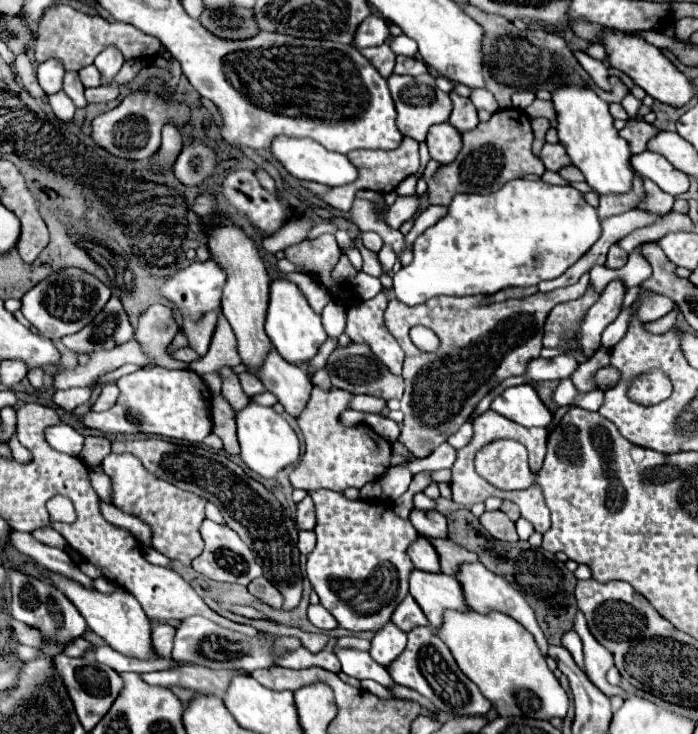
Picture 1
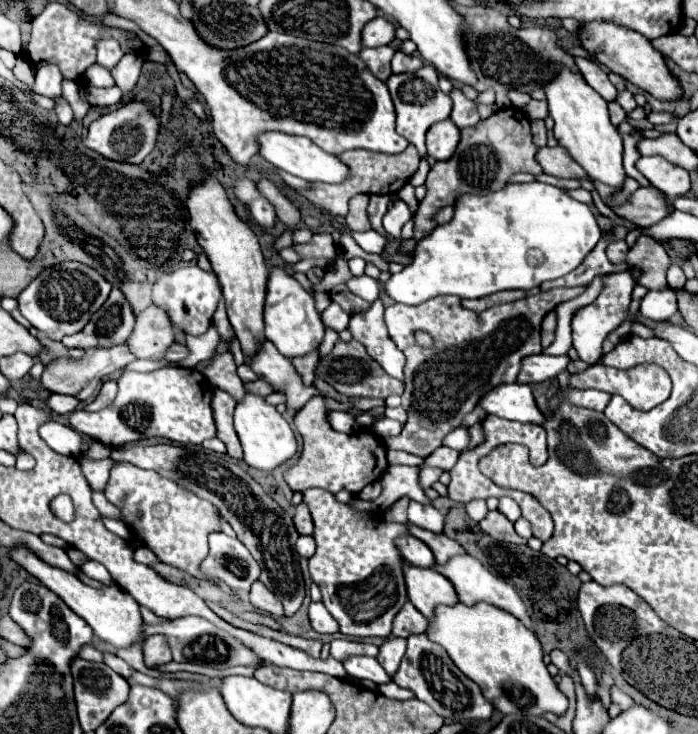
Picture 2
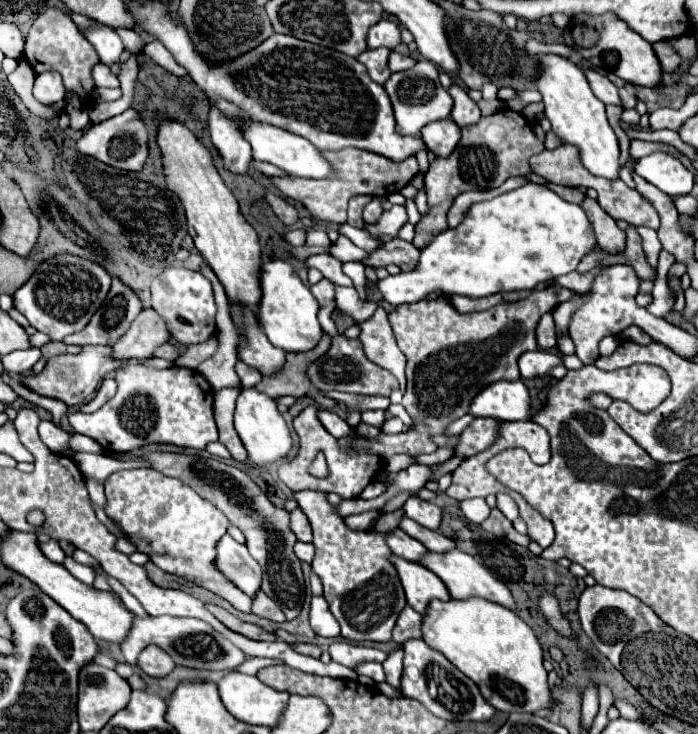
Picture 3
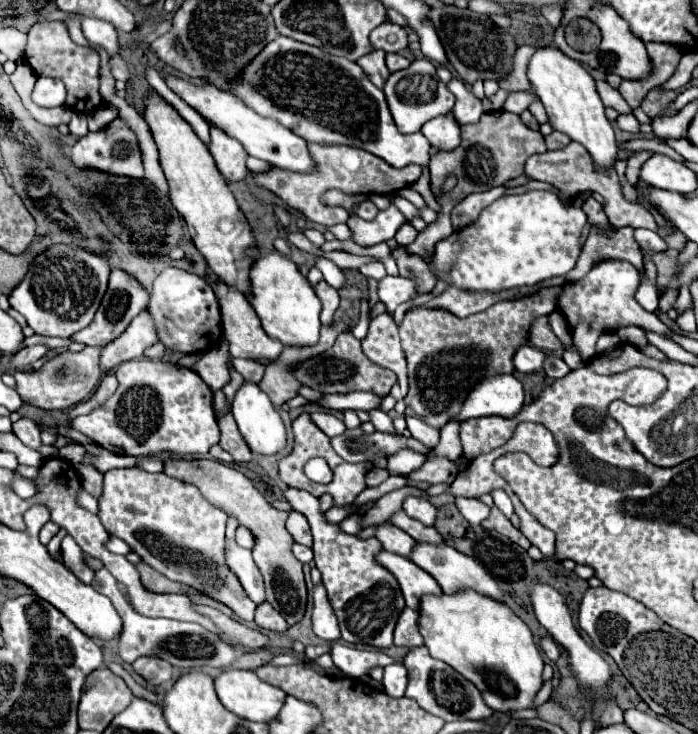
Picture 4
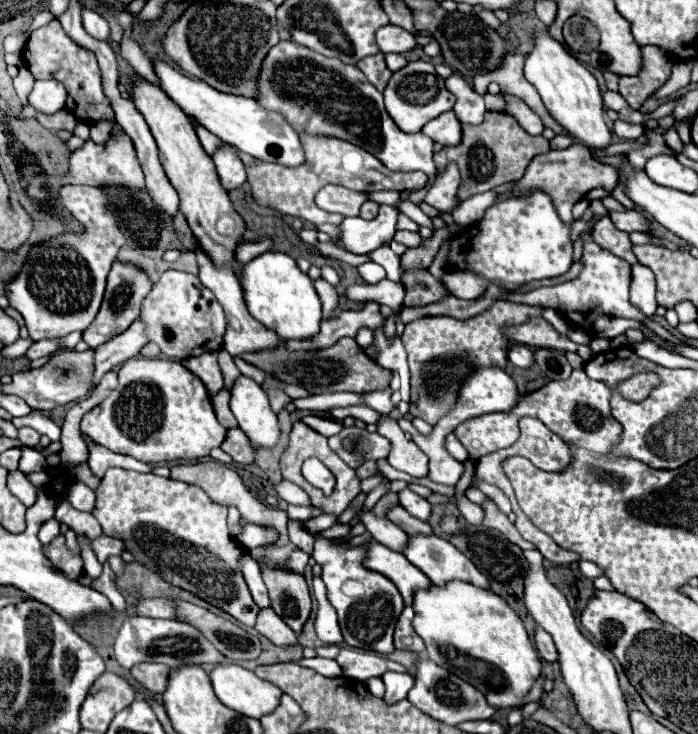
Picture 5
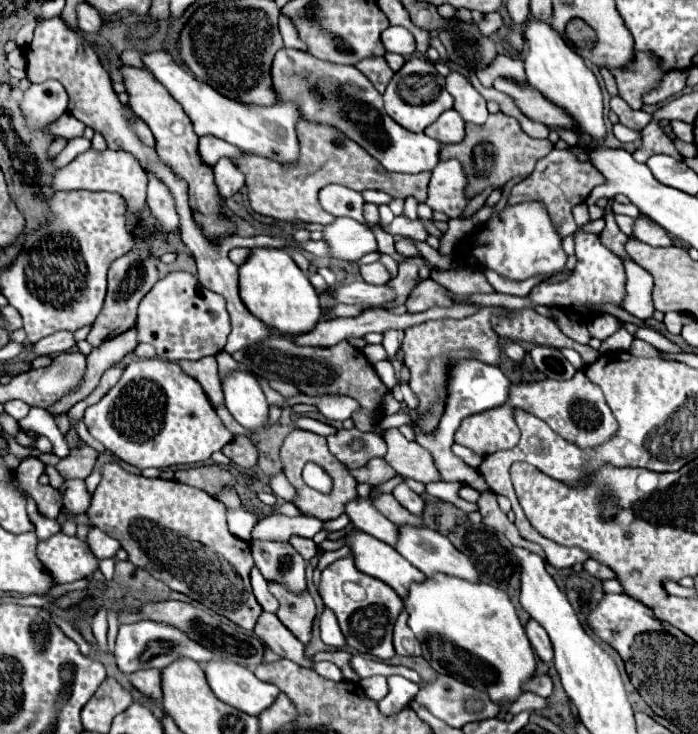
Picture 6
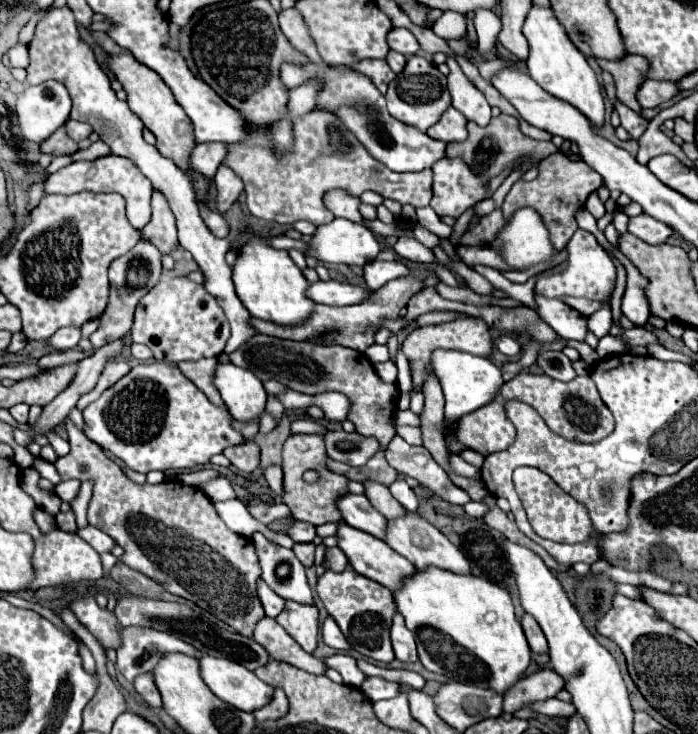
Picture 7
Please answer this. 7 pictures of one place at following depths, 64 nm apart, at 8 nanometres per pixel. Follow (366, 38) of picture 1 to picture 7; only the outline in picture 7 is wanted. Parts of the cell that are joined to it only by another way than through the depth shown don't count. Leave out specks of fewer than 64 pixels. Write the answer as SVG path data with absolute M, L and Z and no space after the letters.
M394 28L388 34L388 46L404 56L414 56L420 50L420 44L416 46L416 38L406 28Z

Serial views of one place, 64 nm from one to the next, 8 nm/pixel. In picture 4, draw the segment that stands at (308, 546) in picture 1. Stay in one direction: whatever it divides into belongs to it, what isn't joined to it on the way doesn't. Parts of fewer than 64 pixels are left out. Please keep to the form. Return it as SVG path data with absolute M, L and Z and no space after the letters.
M294 544L292 546L292 554L296 556L296 560L298 562L302 562L302 564L306 564L306 562L310 562L314 556L312 556L312 548L306 548L306 546L302 546L302 544Z

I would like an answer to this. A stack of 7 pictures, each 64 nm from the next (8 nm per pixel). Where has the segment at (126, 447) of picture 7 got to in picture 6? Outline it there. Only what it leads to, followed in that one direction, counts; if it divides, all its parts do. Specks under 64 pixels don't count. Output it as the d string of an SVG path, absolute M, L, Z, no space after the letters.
M160 358L130 362L118 384L98 404L84 412L84 424L88 426L92 438L100 440L112 454L136 466L138 470L206 462L214 452L222 450L222 446L234 440L234 434L222 424L200 384L184 374L176 362Z

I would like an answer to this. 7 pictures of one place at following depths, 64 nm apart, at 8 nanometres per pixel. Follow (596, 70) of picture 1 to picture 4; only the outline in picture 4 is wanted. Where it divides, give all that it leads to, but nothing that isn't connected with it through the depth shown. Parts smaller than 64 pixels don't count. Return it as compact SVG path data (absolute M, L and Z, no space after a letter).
M596 82L596 88L598 88L598 94L600 94L600 98L602 98L602 102L604 102L606 106L612 106L618 114L632 114L632 108L622 100L620 92L614 90L610 84L606 84L606 82Z

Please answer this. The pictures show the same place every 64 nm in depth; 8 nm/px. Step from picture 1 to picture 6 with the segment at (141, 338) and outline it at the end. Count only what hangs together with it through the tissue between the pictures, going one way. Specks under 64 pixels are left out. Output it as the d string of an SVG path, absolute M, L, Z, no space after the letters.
M128 330L112 340L106 340L100 348L94 348L88 356L86 356L86 372L84 372L84 382L80 382L82 386L72 392L72 396L64 396L64 400L60 400L60 404L52 404L52 408L48 408L48 412L52 416L60 416L66 414L68 408L72 408L72 404L84 400L96 386L100 376L104 374L106 368L122 362L122 358L126 354L132 354L136 348L138 340L136 340L136 330Z

